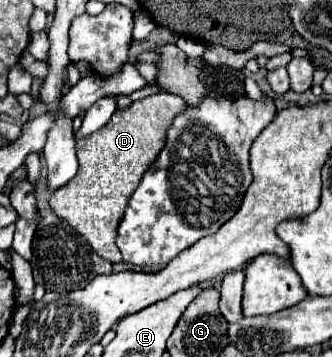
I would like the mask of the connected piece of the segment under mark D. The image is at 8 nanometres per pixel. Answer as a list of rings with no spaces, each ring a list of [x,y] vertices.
[[[168,91],[132,101],[128,109],[118,109],[108,125],[76,143],[80,169],[68,185],[50,197],[54,213],[68,221],[92,249],[110,263],[122,261],[120,249],[116,249],[116,225],[120,225],[120,217],[124,217],[124,205],[132,189],[140,183],[140,177],[148,171],[148,165],[156,161],[156,153],[164,147],[168,125],[172,125],[174,117],[184,113],[184,109],[186,103]]]

